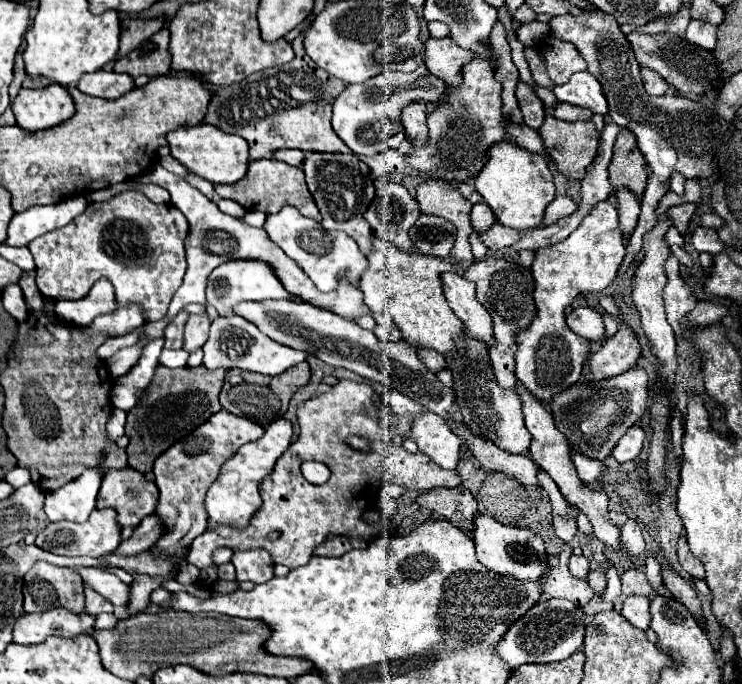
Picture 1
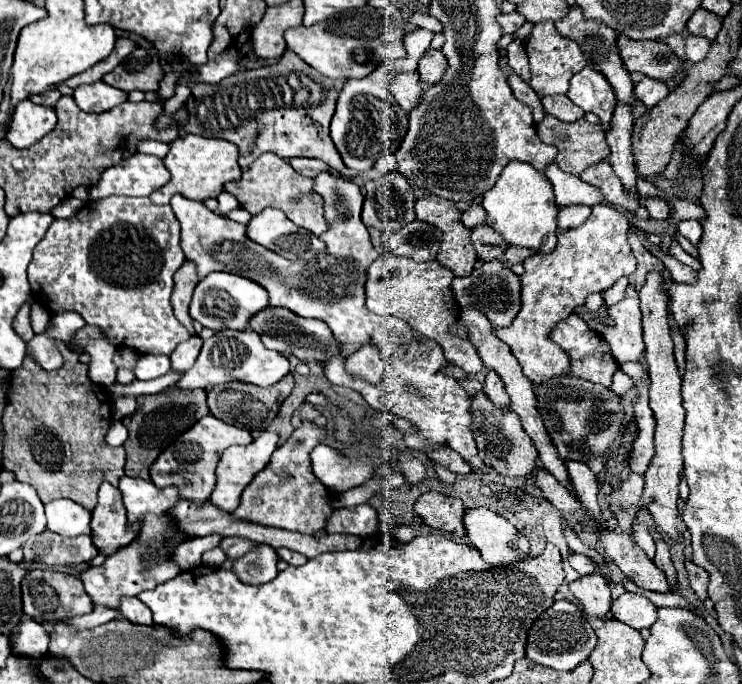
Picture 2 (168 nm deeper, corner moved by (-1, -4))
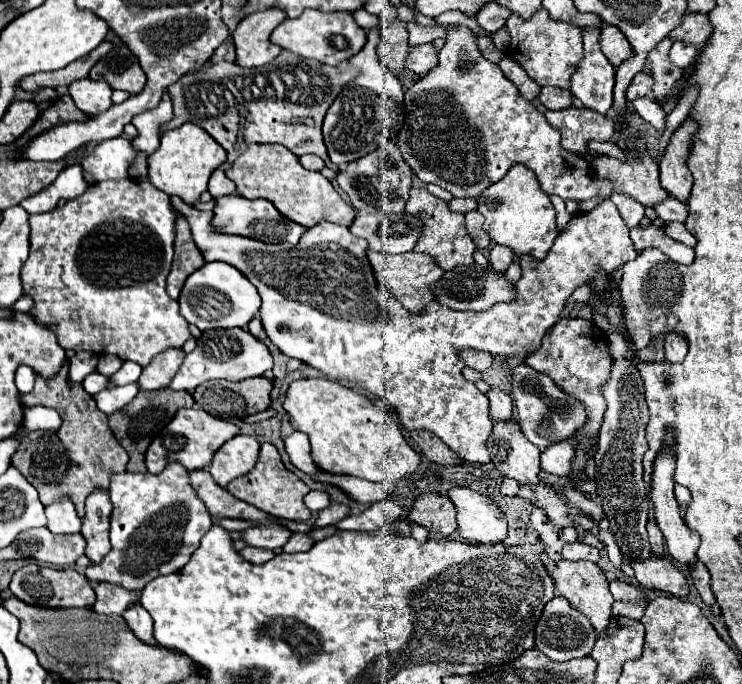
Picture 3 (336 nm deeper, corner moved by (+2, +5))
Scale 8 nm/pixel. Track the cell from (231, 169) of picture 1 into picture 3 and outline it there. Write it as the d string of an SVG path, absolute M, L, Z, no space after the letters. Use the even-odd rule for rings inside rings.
M185 122L183 126L167 130L161 136L159 148L147 158L147 178L157 190L163 190L169 196L181 196L181 200L187 204L195 204L201 192L207 190L207 182L213 170L221 166L225 160L227 152L203 128L199 128L193 122Z

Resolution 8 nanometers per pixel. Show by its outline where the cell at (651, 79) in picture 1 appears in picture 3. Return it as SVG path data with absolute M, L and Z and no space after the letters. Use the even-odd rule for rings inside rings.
M639 72L639 74L631 80L631 84L629 84L629 88L627 88L627 100L633 102L633 100L637 100L637 98L641 98L641 96L651 94L651 88L653 88L653 78L651 78L651 74Z

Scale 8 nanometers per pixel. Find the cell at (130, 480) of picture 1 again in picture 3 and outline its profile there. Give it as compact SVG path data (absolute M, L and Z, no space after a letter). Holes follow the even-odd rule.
M95 490L87 502L85 502L85 518L81 526L81 534L87 540L85 556L91 560L91 564L101 562L105 554L109 552L109 516L111 516L111 504L107 490Z

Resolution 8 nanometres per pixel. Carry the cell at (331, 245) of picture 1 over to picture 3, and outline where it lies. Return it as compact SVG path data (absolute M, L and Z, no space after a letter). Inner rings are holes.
M229 194L215 198L215 208L213 208L213 230L221 234L237 234L237 236L247 236L253 240L261 242L289 242L297 244L301 234L307 230L279 214L279 210L269 202L269 200L245 200L239 194Z

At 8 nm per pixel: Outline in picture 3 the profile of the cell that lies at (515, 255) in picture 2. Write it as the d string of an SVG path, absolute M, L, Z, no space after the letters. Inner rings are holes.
M495 244L489 252L489 264L495 272L505 272L513 260L515 260L515 256L511 254L511 250L507 246Z

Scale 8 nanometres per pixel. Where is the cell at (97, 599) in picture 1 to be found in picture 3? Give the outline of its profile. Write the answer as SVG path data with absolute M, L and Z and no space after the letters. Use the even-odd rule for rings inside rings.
M169 462L159 474L115 474L109 486L109 500L113 504L111 550L101 564L87 568L85 576L91 582L111 582L141 590L153 578L181 570L213 524L189 482L189 472L179 462Z

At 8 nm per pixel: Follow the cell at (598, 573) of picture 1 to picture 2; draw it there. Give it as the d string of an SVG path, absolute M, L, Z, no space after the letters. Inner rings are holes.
M600 573L584 575L578 581L570 583L570 591L582 603L584 611L590 617L602 617L604 613L608 613L608 609L612 605L610 587Z

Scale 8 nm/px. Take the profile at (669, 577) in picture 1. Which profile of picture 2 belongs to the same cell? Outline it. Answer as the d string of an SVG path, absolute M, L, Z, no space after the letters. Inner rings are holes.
M662 539L656 541L654 565L660 567L660 569L666 573L666 579L668 579L670 587L676 591L676 589L678 589L678 579L676 579L676 571L674 571L674 567L672 567L672 561L670 561L670 547L668 547Z

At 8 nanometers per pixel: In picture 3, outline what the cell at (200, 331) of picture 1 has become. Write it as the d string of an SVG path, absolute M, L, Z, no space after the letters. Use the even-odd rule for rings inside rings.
M165 350L149 362L147 368L143 368L141 378L137 380L137 386L141 392L155 392L161 388L167 388L173 380L175 372L179 370L181 362L185 358L183 350Z

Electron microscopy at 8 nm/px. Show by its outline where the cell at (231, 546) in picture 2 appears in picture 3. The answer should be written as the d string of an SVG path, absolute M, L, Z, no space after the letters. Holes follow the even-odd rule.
M259 524L255 528L249 528L243 532L243 540L249 546L259 546L259 548L283 548L285 542L291 538L291 530L279 526L279 524Z

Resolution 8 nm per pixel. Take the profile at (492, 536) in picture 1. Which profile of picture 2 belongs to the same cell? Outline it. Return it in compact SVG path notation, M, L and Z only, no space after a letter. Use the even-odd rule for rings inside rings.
M486 507L468 509L464 515L464 527L470 543L480 551L482 559L494 567L512 565L512 563L530 559L530 541L508 519L504 519L496 511L490 511Z

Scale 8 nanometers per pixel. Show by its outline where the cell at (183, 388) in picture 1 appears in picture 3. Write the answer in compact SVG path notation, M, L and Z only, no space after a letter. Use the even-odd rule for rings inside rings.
M163 388L157 392L141 392L137 394L123 410L113 412L109 416L109 428L113 428L115 438L121 442L121 446L129 454L129 472L147 472L145 468L145 450L151 444L151 438L159 434L175 416L175 412L183 406L193 406L195 400L187 392L175 392L171 388Z

